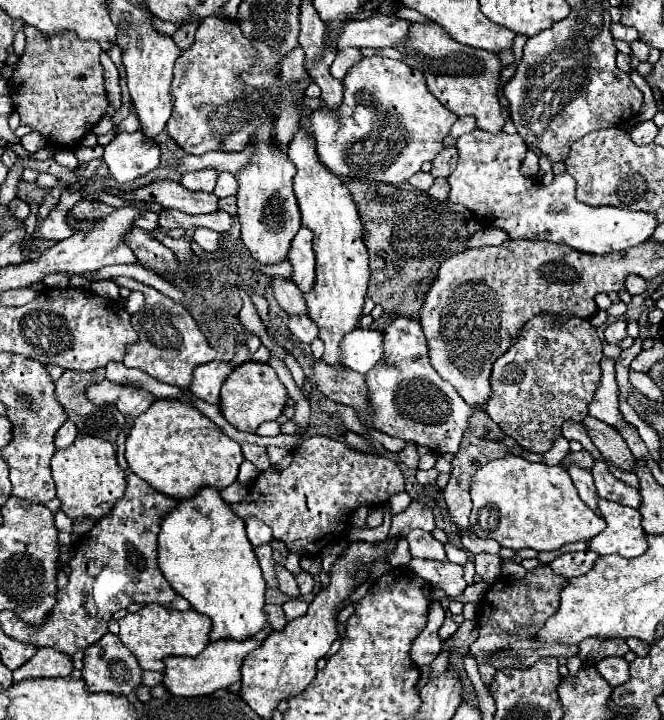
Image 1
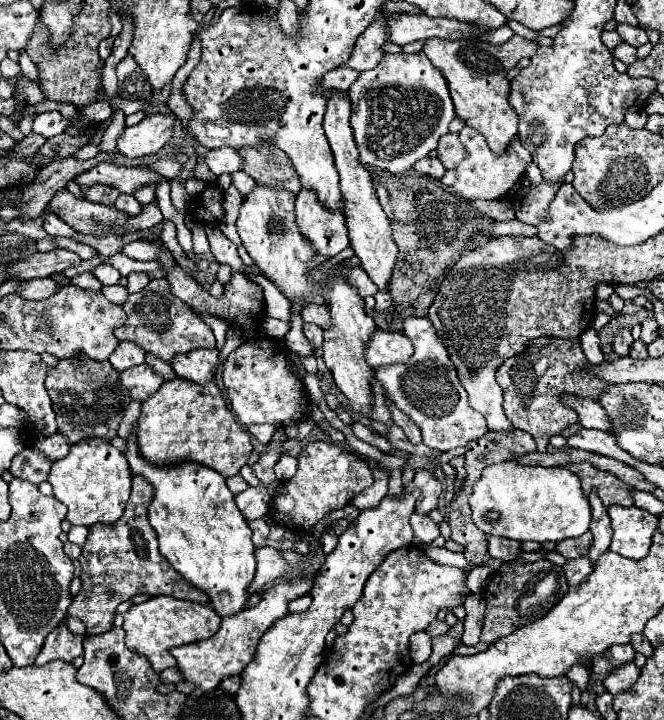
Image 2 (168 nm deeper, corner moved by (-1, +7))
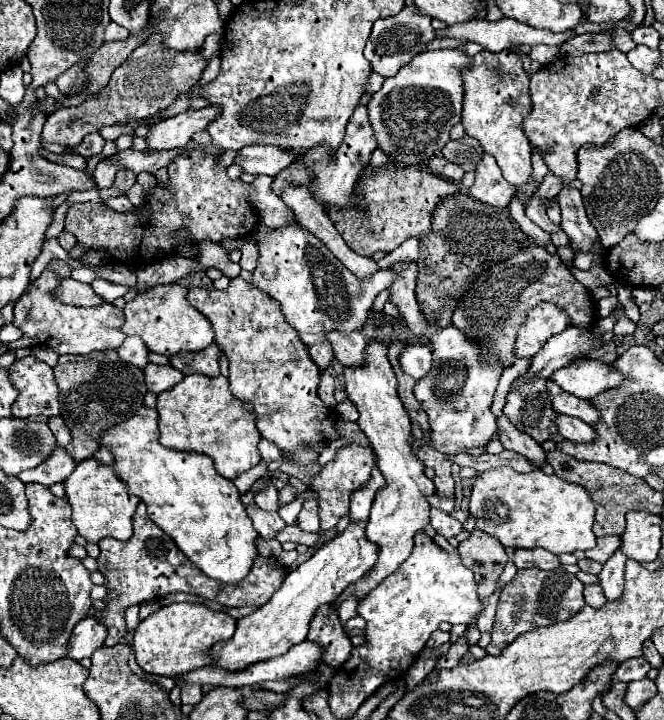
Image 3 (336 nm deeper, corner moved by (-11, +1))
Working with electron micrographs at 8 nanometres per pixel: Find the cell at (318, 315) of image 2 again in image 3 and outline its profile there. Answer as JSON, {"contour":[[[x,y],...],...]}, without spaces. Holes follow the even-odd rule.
{"contour":[[[333,330],[333,332],[327,332],[327,340],[331,342],[337,360],[345,368],[357,368],[357,366],[365,364],[365,346],[367,346],[367,340],[363,338],[361,332],[341,334],[341,332]]]}

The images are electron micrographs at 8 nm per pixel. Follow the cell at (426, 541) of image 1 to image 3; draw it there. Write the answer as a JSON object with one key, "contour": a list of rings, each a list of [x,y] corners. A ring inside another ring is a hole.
{"contour":[[[431,508],[431,524],[433,524],[435,532],[441,534],[441,536],[445,536],[447,540],[449,540],[451,536],[457,536],[457,534],[463,530],[463,524],[461,524],[459,520],[455,520],[453,516],[445,514],[445,512],[439,510],[439,508]]]}

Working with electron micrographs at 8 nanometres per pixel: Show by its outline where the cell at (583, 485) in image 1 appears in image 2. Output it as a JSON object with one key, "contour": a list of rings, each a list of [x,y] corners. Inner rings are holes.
{"contour":[[[597,492],[589,494],[589,502],[591,502],[591,508],[593,508],[593,520],[591,520],[591,528],[589,528],[593,532],[593,544],[589,546],[589,558],[591,558],[591,564],[595,564],[597,558],[603,552],[607,552],[613,532],[611,532],[611,526],[609,526],[607,508],[603,506]]]}

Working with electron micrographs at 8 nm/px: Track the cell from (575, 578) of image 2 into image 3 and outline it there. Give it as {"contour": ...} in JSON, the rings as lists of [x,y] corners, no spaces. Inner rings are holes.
{"contour":[[[589,584],[589,586],[585,586],[585,602],[587,602],[591,608],[601,608],[601,606],[607,602],[607,598],[603,596],[603,590],[601,590],[599,584]]]}

